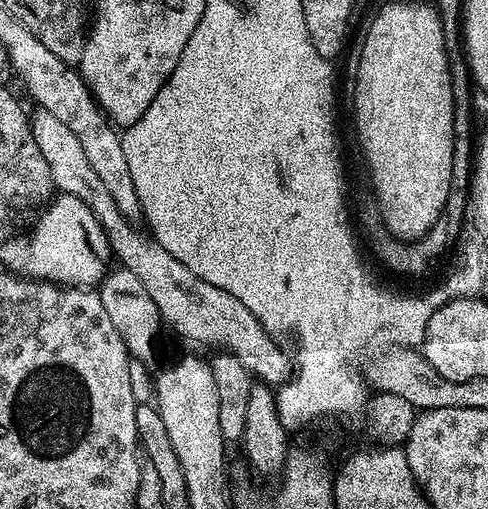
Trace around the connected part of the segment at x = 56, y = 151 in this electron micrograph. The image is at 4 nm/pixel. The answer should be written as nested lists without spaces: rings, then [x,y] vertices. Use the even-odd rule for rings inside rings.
[[[38,108],[35,113],[30,116],[32,138],[36,138],[36,146],[40,146],[40,154],[44,154],[44,162],[48,162],[48,170],[54,179],[55,189],[67,196],[80,198],[92,210],[92,214],[98,219],[100,226],[106,231],[107,238],[110,239],[110,251],[113,259],[115,261],[118,259],[117,263],[121,267],[132,270],[132,274],[136,274],[136,278],[140,278],[144,290],[148,290],[148,294],[152,294],[152,302],[156,302],[158,313],[162,315],[163,325],[169,331],[171,328],[172,331],[179,332],[186,340],[195,340],[198,344],[212,344],[216,350],[232,353],[236,358],[240,358],[240,362],[244,362],[244,366],[250,371],[251,376],[257,378],[261,383],[271,386],[285,384],[292,375],[291,353],[289,351],[286,353],[278,345],[281,343],[264,330],[264,326],[258,321],[256,314],[252,314],[252,310],[248,310],[248,306],[244,306],[244,302],[240,302],[240,298],[232,298],[232,294],[228,294],[228,290],[220,290],[216,286],[212,286],[212,282],[204,282],[204,278],[196,278],[196,274],[192,274],[192,270],[188,270],[188,266],[184,266],[184,262],[176,262],[176,258],[172,258],[172,254],[168,254],[168,250],[164,250],[164,246],[156,243],[153,236],[147,234],[141,227],[138,229],[138,226],[135,226],[128,218],[124,218],[124,214],[120,214],[116,202],[112,202],[112,194],[108,194],[104,182],[100,182],[96,170],[92,170],[88,157],[84,155],[84,149],[80,146],[80,141],[76,139],[76,134],[72,134],[72,130],[68,130],[68,126],[64,126],[64,122],[60,122],[60,118],[48,114],[48,110]]]

